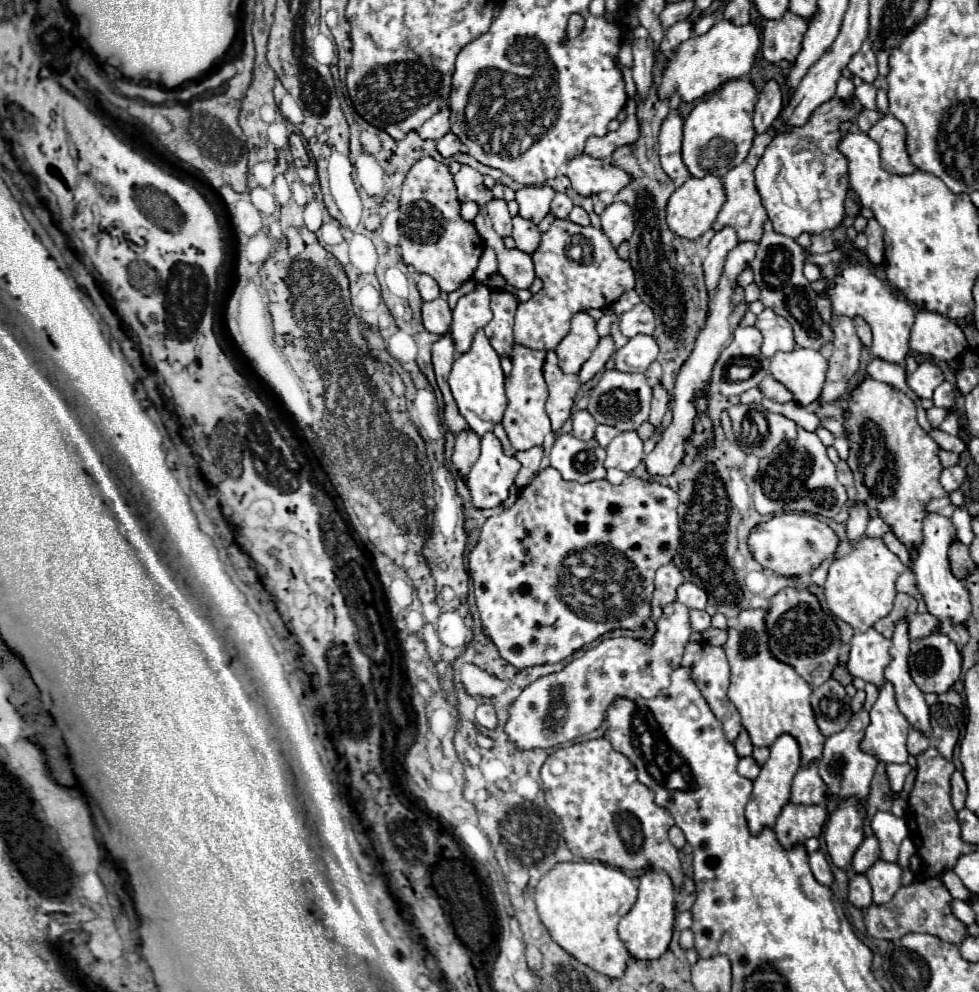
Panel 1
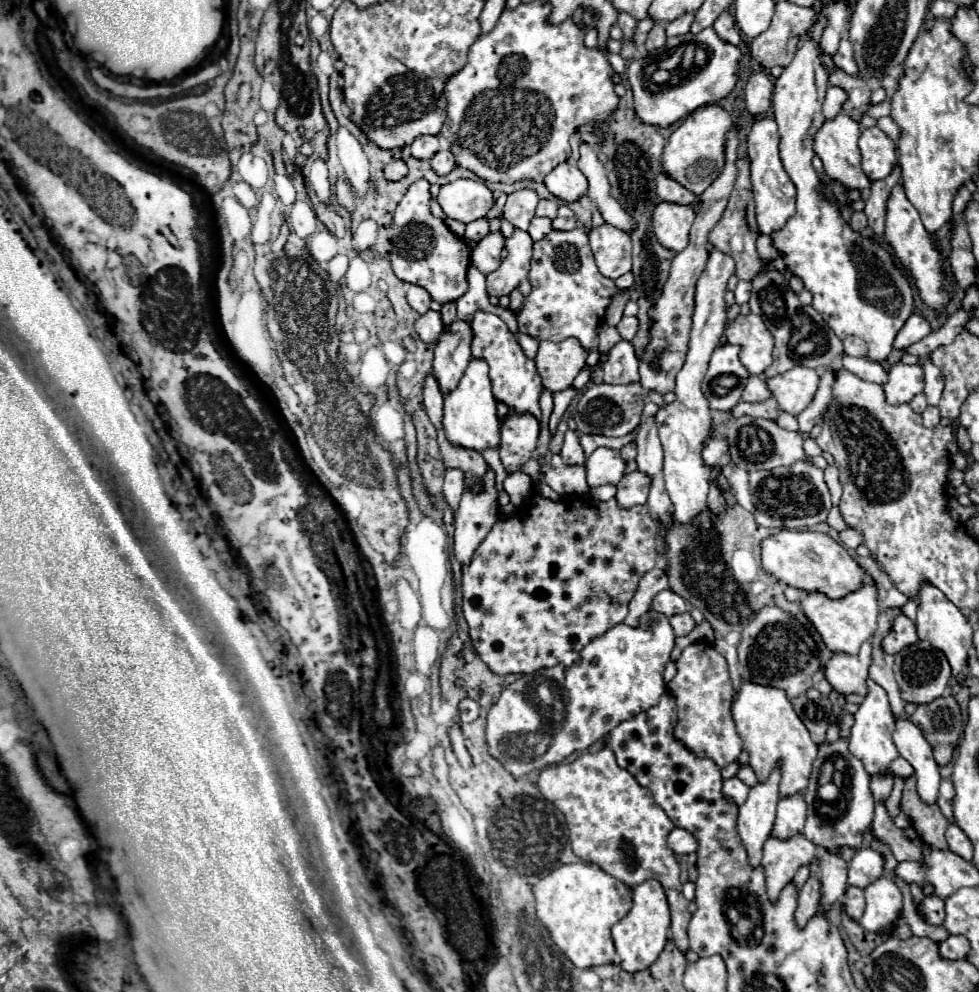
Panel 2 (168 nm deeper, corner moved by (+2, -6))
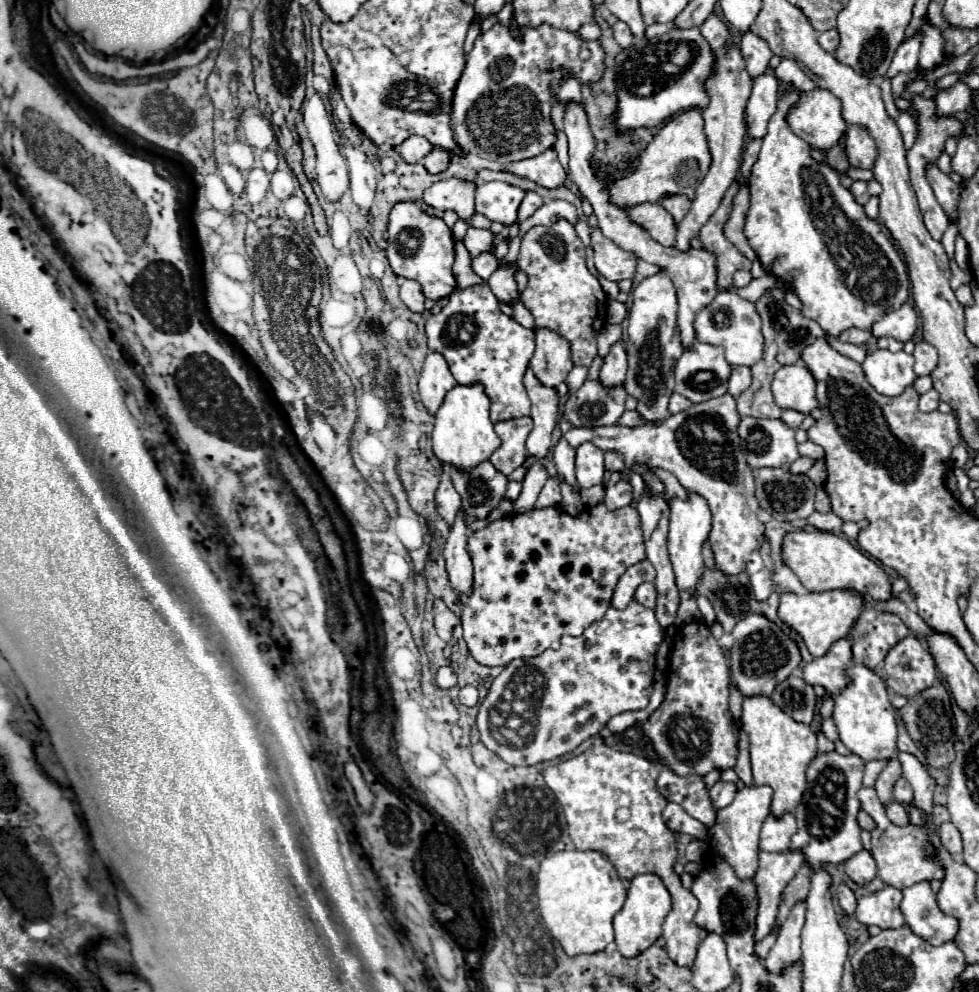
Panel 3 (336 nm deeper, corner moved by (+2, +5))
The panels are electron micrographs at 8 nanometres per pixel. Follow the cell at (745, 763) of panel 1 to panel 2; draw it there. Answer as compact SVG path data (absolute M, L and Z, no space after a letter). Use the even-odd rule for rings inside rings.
M732 777L732 779L726 779L724 781L724 799L728 803L734 803L734 805L742 805L748 797L748 787L738 779L738 777Z

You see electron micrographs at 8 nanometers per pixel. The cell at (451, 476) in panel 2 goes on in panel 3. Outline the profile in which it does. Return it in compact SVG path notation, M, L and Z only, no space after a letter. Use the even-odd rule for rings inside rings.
M444 476L440 480L440 486L436 490L436 508L448 524L454 522L454 518L460 510L460 494L456 492L456 488L448 476Z

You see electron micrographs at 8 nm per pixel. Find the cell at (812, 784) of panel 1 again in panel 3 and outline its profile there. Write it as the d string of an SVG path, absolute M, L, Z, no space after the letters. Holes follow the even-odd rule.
M792 812L782 814L780 818L770 814L762 826L760 834L760 848L768 852L782 852L788 850L790 838L796 832L796 818Z

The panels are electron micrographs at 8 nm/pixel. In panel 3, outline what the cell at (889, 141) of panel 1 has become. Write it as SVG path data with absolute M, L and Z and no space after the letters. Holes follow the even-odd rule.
M850 126L846 134L846 154L852 166L872 170L878 158L876 142L862 126Z

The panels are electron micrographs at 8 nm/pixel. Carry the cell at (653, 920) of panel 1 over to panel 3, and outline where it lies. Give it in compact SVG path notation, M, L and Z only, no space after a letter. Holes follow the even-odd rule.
M640 874L630 880L628 898L622 906L622 910L614 916L614 934L616 934L616 946L618 952L626 958L634 958L646 948L650 948L660 936L662 936L662 924L666 914L670 912L670 894L664 886L664 882L656 874Z

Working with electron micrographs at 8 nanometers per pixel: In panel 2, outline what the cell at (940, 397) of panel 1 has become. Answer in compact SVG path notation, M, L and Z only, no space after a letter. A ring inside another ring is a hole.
M930 359L920 363L924 369L924 395L928 399L928 405L938 405L942 389L944 389L944 379L942 373L936 365L932 365Z

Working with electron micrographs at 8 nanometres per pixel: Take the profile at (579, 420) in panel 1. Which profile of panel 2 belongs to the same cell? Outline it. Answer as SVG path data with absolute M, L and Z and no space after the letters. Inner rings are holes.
M570 429L566 431L566 439L564 439L560 455L562 455L564 463L568 463L568 465L582 465L586 461L584 451L578 445L578 433L576 431L570 431Z

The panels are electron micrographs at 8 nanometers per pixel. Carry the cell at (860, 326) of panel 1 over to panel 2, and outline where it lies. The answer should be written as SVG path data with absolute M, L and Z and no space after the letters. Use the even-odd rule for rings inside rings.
M860 337L844 339L844 353L852 357L866 357L866 343Z

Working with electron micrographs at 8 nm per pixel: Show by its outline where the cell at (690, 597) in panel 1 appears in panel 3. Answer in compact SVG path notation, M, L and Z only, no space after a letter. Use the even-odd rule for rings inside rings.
M652 582L640 584L634 598L636 598L642 606L646 606L646 608L656 608L656 586L654 586Z

